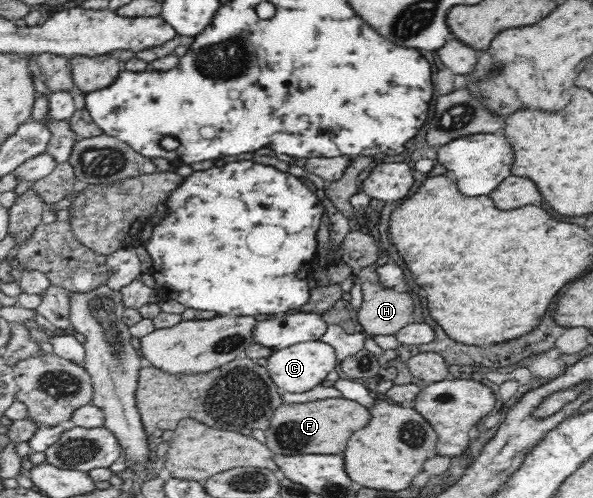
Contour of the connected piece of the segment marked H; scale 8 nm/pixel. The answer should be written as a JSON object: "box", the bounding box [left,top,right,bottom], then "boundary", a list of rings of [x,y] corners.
{"box":[356,267,414,335],"boundary":[[[375,267],[356,271],[363,289],[363,305],[358,310],[358,322],[370,335],[396,334],[412,322],[414,310],[410,294],[398,290],[384,290],[381,287]]]}

